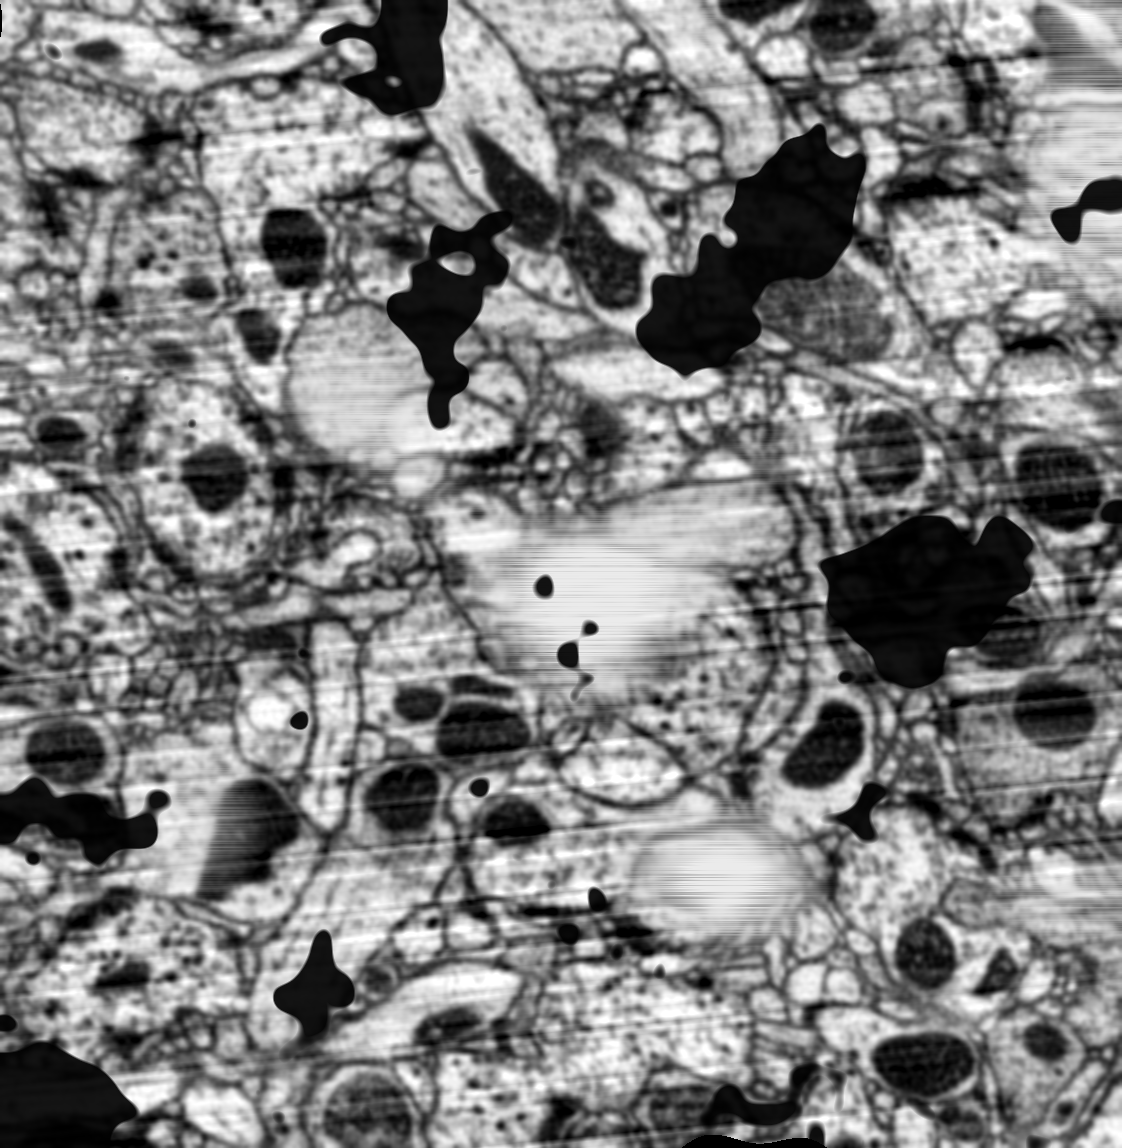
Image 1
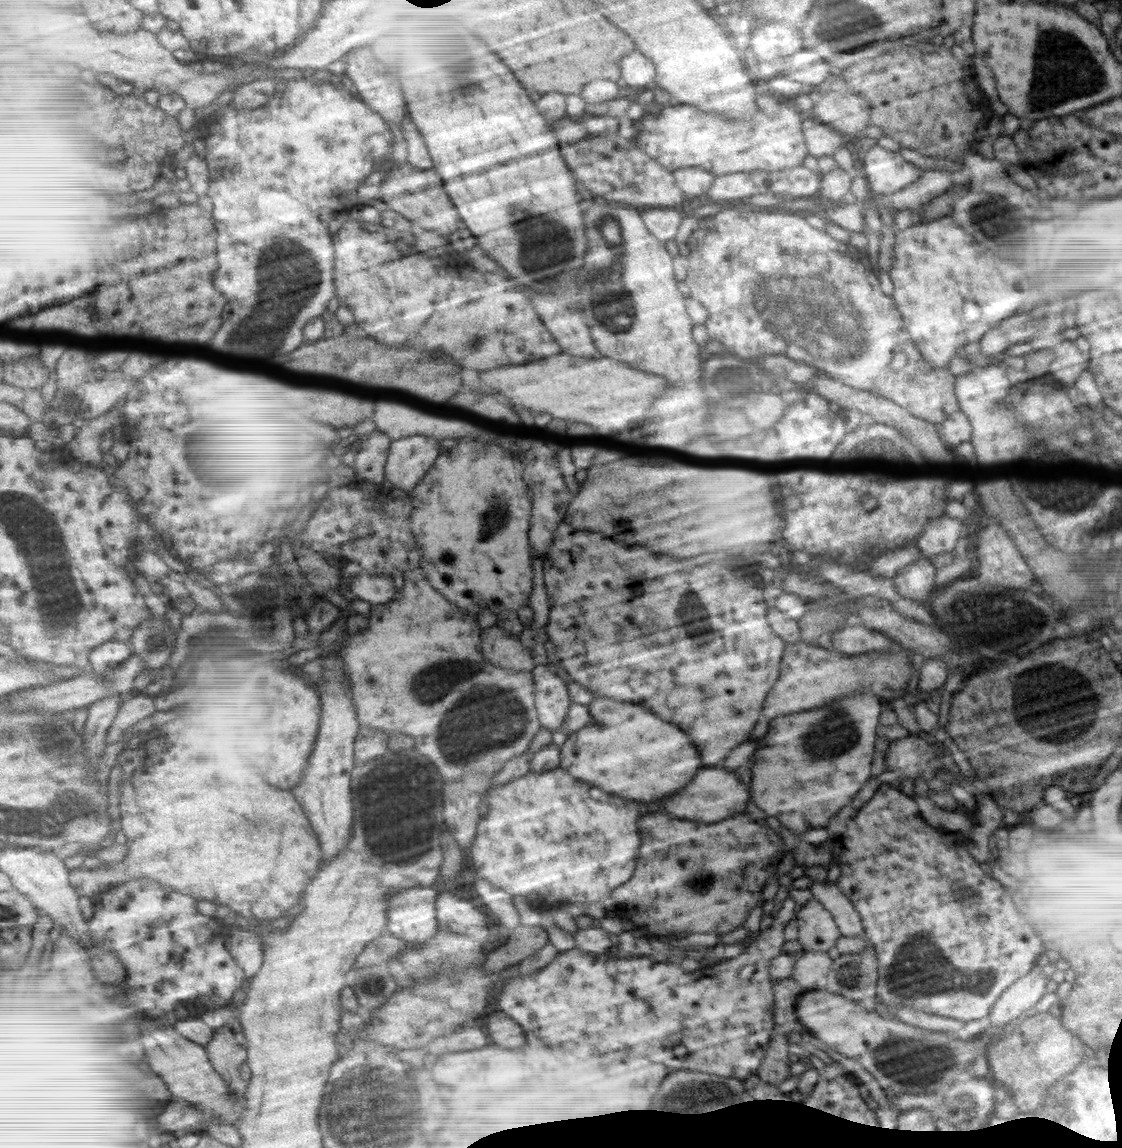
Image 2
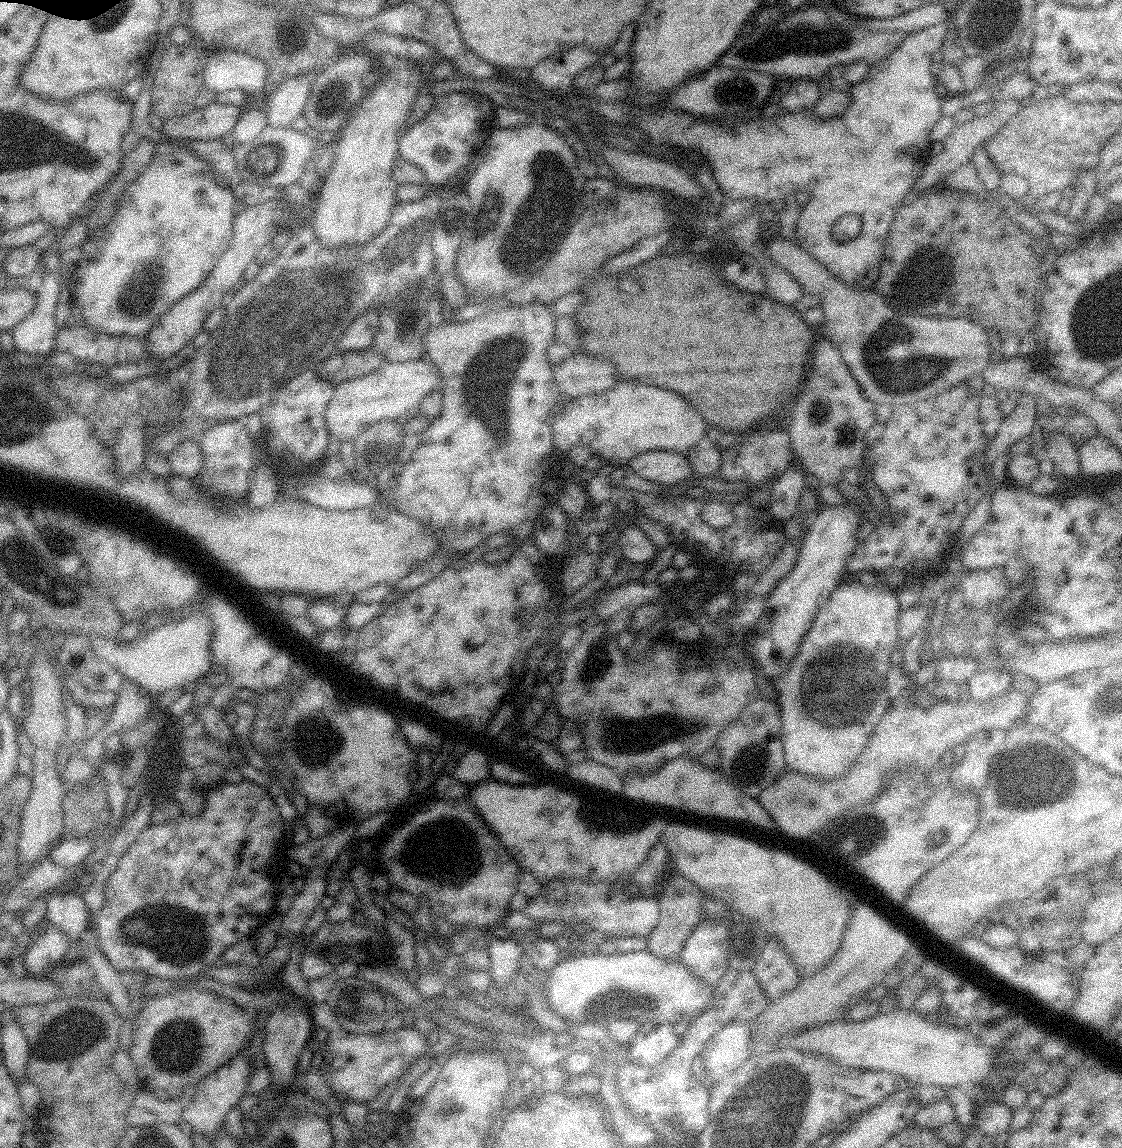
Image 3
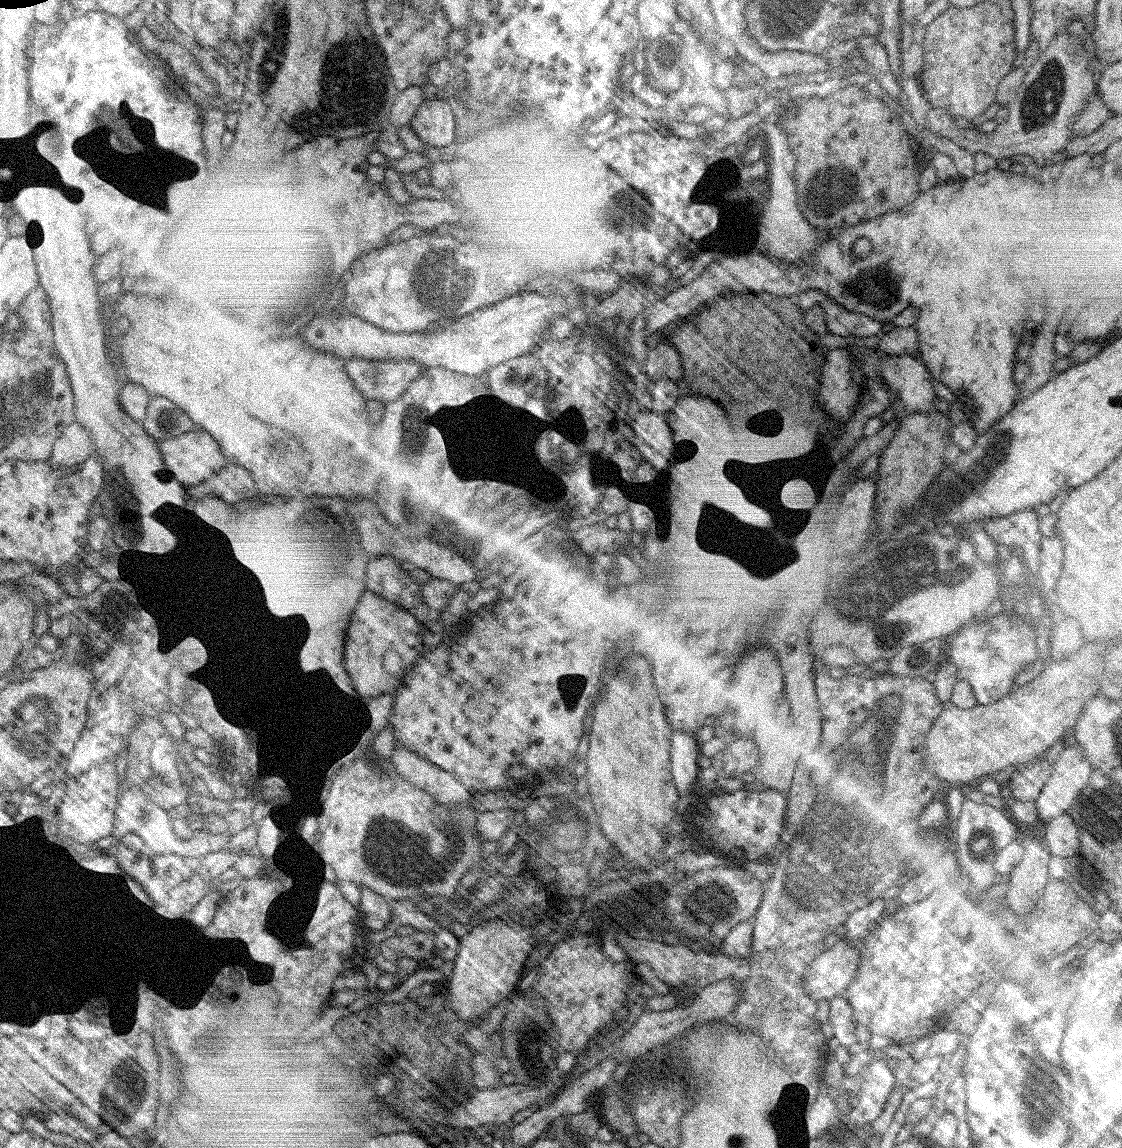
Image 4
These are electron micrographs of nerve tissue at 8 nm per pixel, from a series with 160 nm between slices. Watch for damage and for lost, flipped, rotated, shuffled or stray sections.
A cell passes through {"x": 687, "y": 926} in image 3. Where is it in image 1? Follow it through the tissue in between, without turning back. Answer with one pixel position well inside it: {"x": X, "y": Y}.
{"x": 455, "y": 890}

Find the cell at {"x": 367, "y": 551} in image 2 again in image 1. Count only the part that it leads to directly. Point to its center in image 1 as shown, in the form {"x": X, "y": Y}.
{"x": 400, "y": 556}

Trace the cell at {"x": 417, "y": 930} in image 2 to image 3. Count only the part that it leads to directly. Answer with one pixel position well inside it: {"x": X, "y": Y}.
{"x": 704, "y": 951}

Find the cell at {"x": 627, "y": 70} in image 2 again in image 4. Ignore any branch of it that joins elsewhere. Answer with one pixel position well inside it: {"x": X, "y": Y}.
{"x": 1066, "y": 640}

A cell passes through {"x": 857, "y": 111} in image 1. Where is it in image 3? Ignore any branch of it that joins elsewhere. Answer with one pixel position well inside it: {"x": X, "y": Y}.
{"x": 213, "y": 121}

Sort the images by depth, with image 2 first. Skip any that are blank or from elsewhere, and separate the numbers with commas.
2, 1, 4, 3

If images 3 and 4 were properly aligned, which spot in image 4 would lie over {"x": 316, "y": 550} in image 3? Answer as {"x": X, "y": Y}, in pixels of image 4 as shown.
{"x": 635, "y": 809}

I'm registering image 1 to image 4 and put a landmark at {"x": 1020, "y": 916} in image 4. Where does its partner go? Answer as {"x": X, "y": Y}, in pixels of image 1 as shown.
{"x": 929, "y": 118}

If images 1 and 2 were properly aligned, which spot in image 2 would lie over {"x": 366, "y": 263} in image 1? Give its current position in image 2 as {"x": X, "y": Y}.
{"x": 363, "y": 283}

